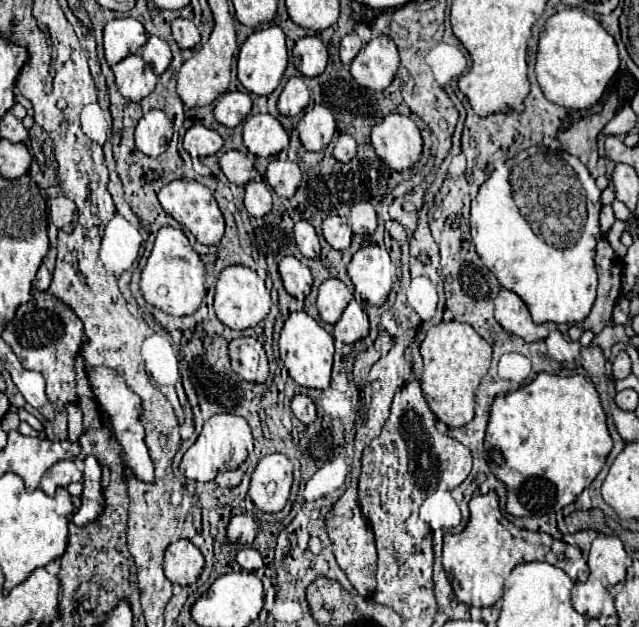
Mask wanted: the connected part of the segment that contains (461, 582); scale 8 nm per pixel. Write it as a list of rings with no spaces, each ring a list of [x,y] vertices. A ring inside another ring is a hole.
[[[494,491],[486,495],[476,495],[468,503],[470,507],[470,521],[458,535],[444,535],[444,555],[442,565],[446,573],[452,577],[452,589],[458,601],[472,605],[472,607],[490,607],[502,597],[502,585],[508,573],[528,561],[548,561],[560,567],[572,581],[586,581],[588,579],[588,565],[582,551],[574,545],[564,541],[552,539],[546,533],[534,531],[518,531],[498,507],[498,499]]]

